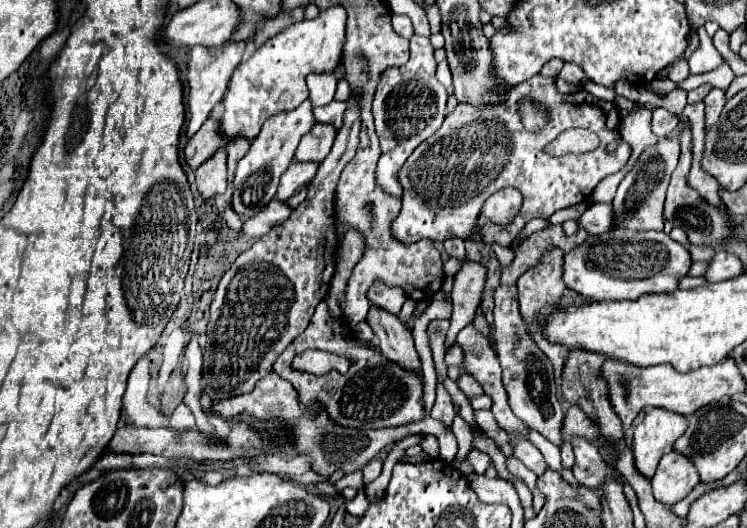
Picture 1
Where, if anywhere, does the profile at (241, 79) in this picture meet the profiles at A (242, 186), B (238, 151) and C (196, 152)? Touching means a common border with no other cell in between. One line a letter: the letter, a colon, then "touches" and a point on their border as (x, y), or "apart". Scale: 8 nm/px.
A: touches (277, 114)
B: touches (239, 138)
C: touches (219, 133)

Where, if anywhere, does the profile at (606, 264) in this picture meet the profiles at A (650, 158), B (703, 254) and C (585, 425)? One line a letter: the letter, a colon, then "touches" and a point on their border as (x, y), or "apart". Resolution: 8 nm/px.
A: touches (637, 230)
B: touches (688, 253)
C: apart

